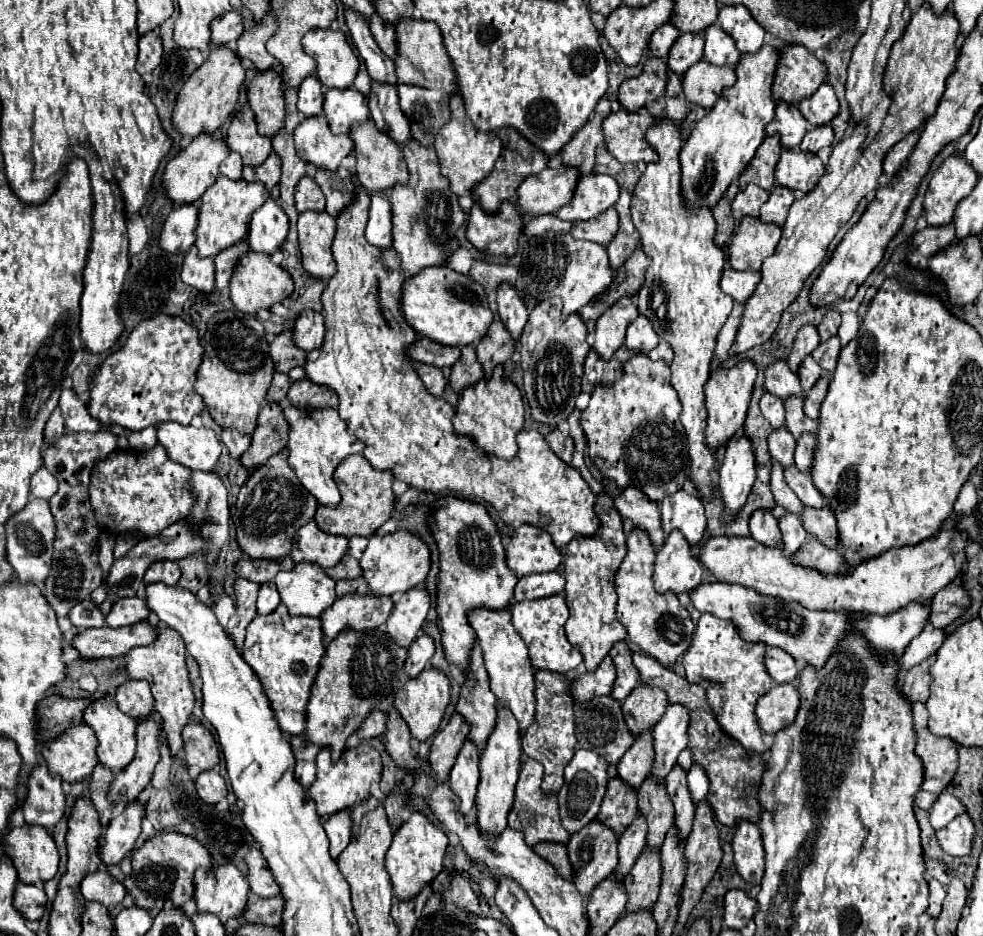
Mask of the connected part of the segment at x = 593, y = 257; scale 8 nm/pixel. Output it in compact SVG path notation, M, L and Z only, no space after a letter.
M545 233L539 237L529 237L529 245L523 253L523 263L519 265L519 277L515 289L523 297L529 309L549 297L563 299L563 317L577 313L595 295L605 293L613 281L613 269L609 265L609 255L603 245L573 239L571 233Z

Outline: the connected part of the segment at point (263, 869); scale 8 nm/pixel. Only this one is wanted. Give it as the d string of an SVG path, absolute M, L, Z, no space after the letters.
M253 849L247 855L247 865L249 865L247 881L253 893L257 893L263 899L277 897L281 893L281 887L273 881L273 873L269 873L269 865L265 865L265 857L261 857L259 849Z

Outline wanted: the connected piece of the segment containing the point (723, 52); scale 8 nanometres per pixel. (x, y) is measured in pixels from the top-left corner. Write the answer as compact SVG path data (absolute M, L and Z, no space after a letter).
M717 23L711 25L709 29L705 29L705 61L699 61L685 71L685 77L683 77L685 97L691 103L697 103L705 109L711 109L717 103L717 99L721 97L723 89L727 89L729 85L735 83L735 69L733 67L737 65L739 59L741 59L741 53L737 51L735 41Z

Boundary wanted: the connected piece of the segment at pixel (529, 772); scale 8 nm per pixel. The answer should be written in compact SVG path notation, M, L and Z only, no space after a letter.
M527 759L521 767L521 775L519 775L519 781L517 781L515 803L513 803L513 809L509 813L509 827L521 831L525 835L525 843L531 845L531 847L541 843L541 841L551 841L551 843L563 843L565 845L571 835L561 825L557 793L545 793L539 785L541 781L543 781L543 765L533 761L533 759Z

